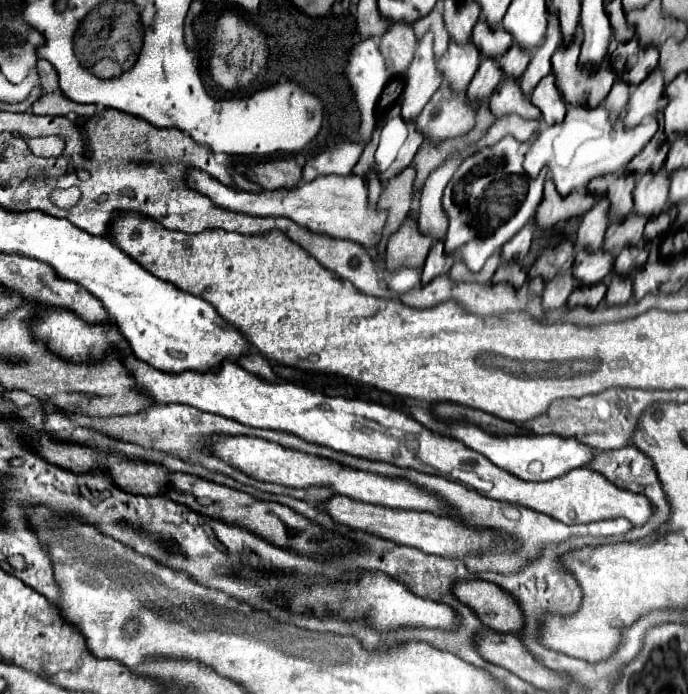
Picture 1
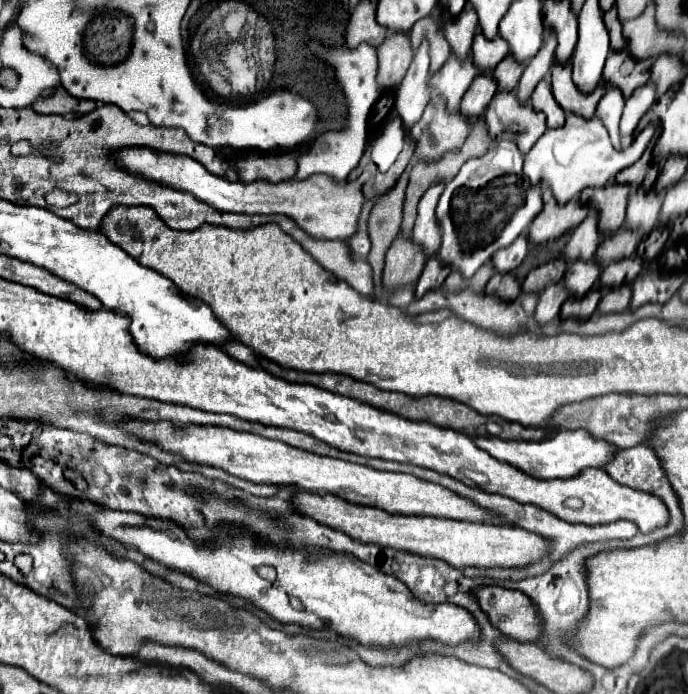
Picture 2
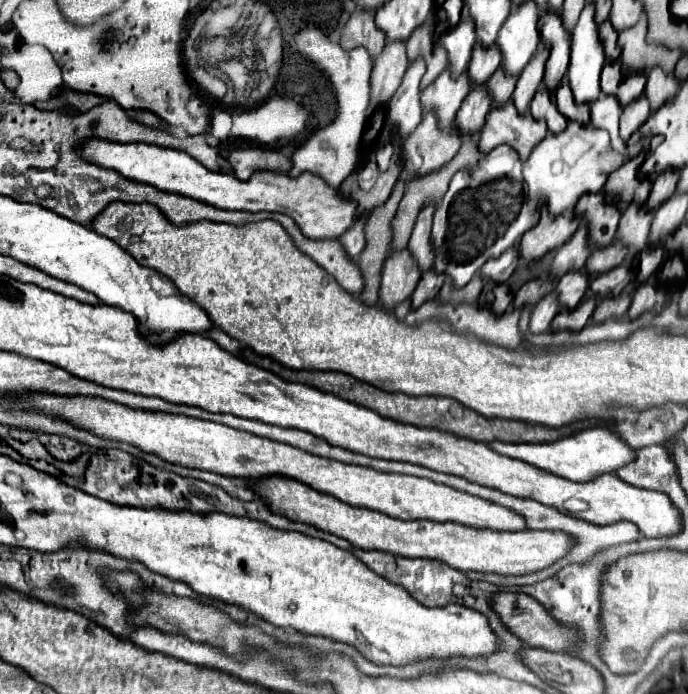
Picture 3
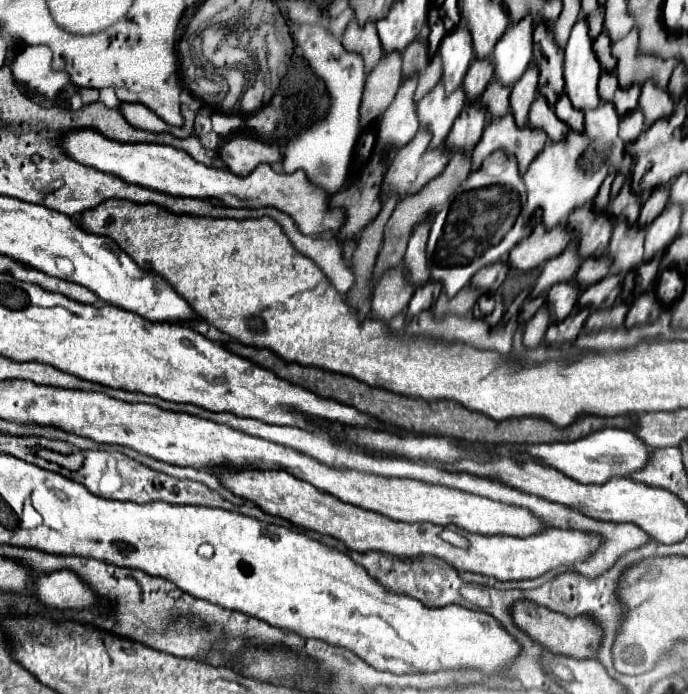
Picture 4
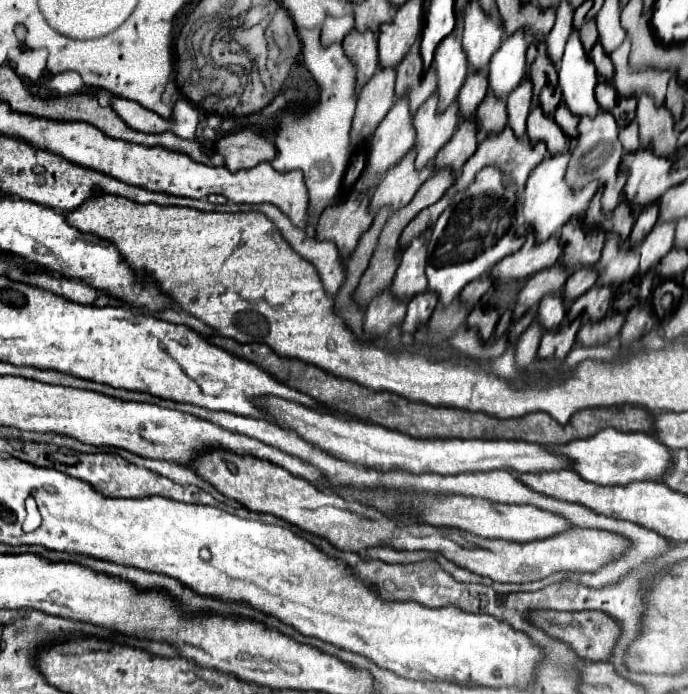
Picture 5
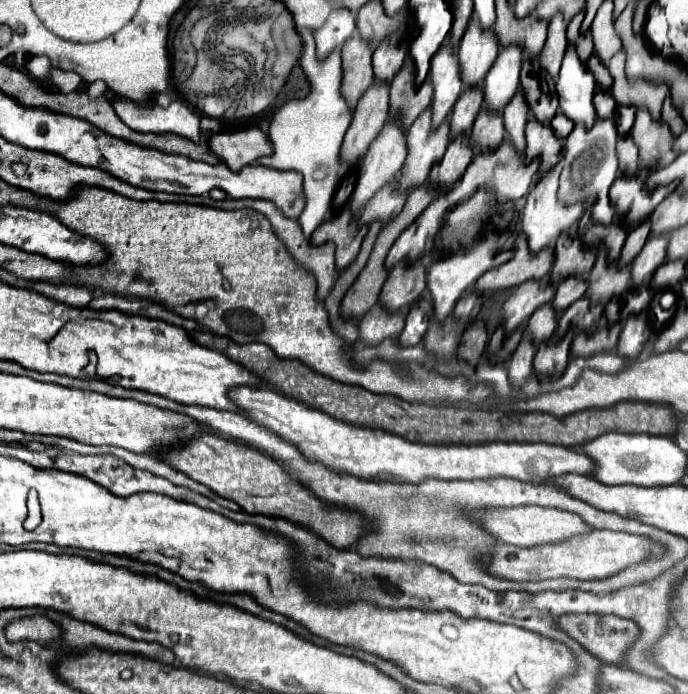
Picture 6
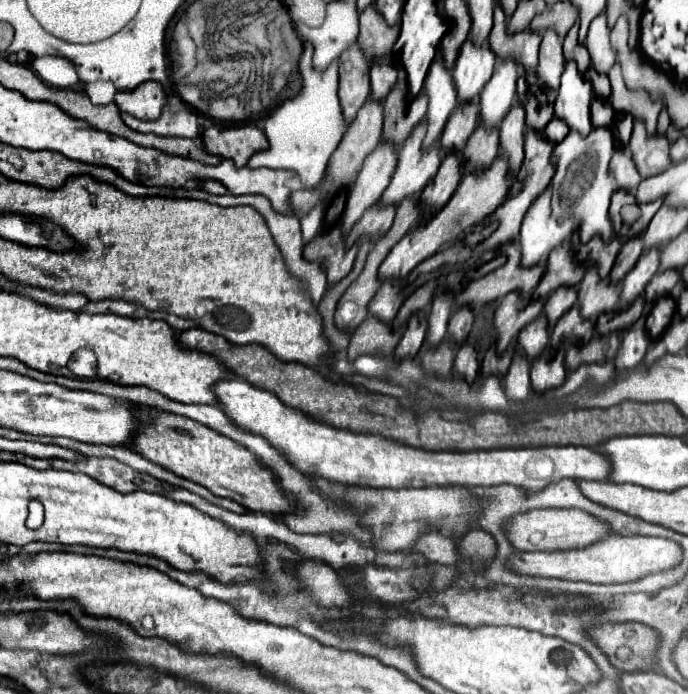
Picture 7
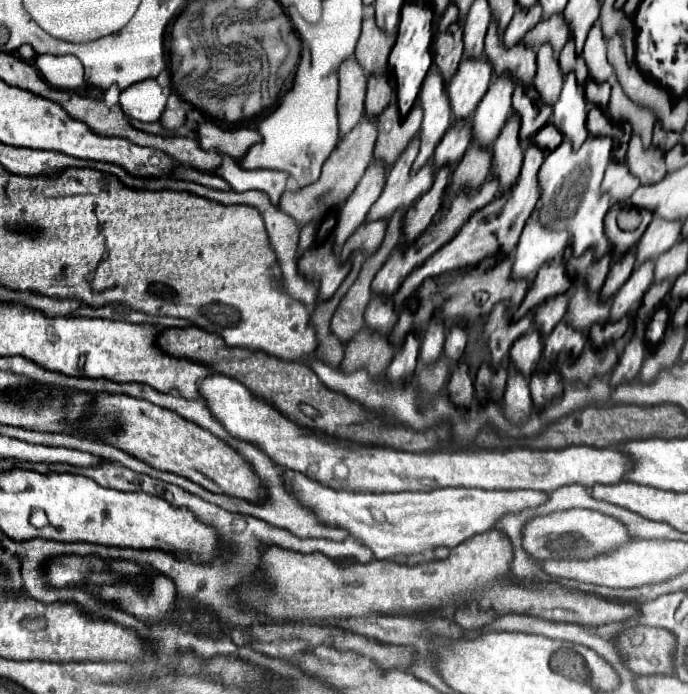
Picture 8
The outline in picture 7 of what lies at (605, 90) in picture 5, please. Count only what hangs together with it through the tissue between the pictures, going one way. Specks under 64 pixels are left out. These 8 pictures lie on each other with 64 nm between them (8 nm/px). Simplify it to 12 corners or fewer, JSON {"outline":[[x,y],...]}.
{"outline":[[594,98],[592,124],[610,127],[614,110],[608,100]]}

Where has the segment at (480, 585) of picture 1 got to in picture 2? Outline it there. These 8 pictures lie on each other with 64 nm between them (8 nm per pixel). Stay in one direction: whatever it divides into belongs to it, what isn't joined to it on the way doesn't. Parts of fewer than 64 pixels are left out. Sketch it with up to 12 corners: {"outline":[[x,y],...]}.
{"outline":[[500,586],[474,590],[508,638],[534,642],[542,628],[530,598]]}

